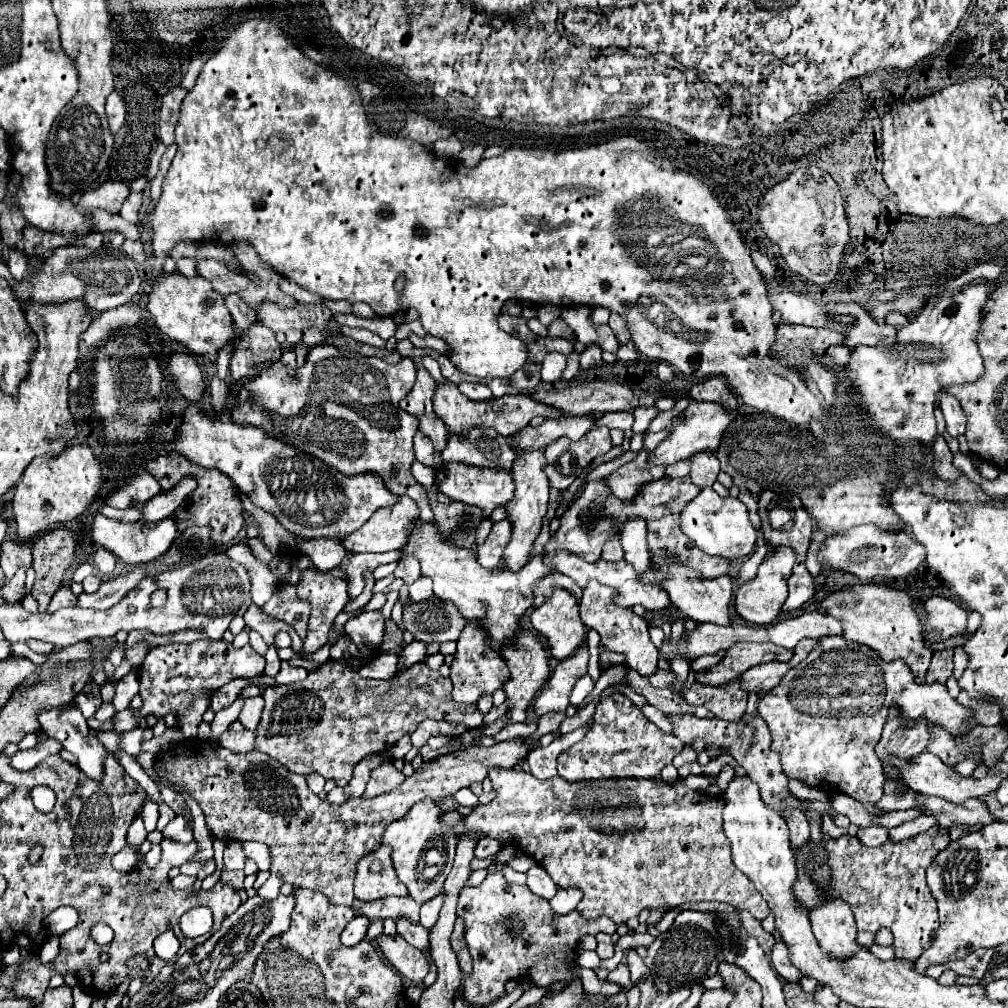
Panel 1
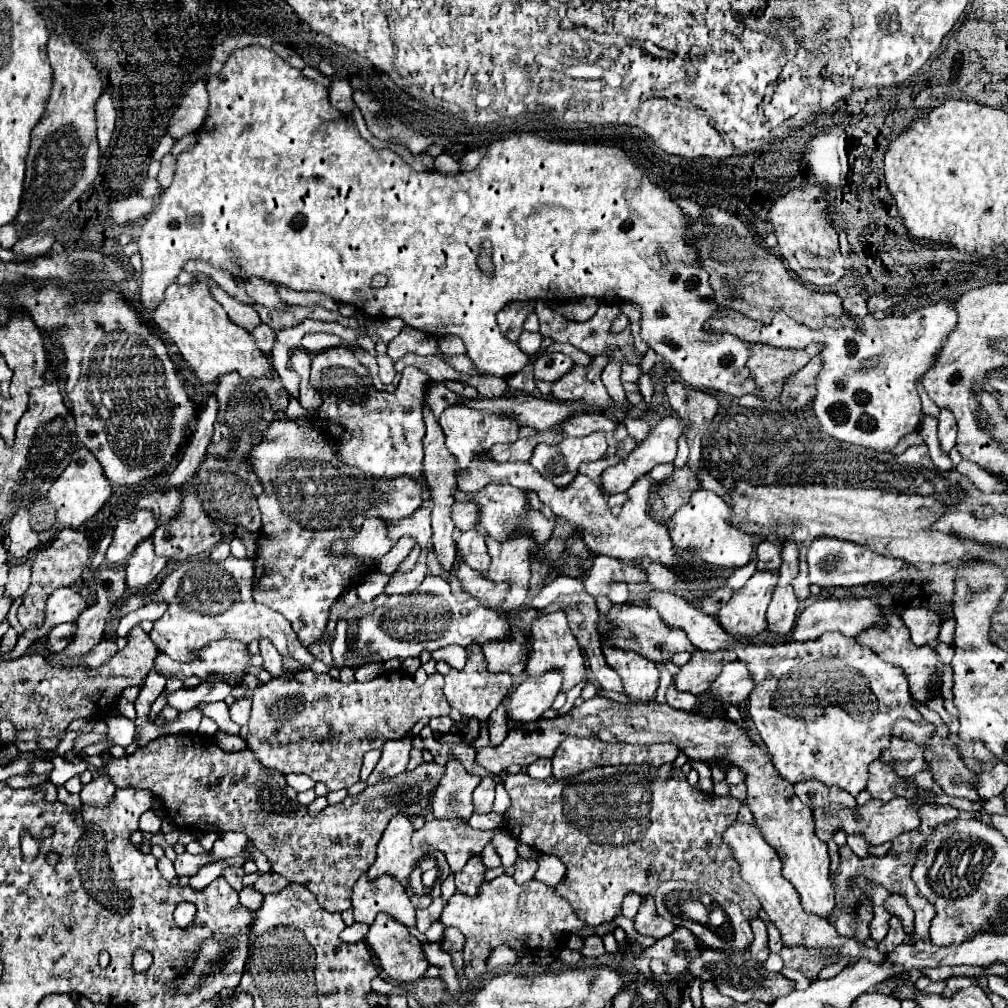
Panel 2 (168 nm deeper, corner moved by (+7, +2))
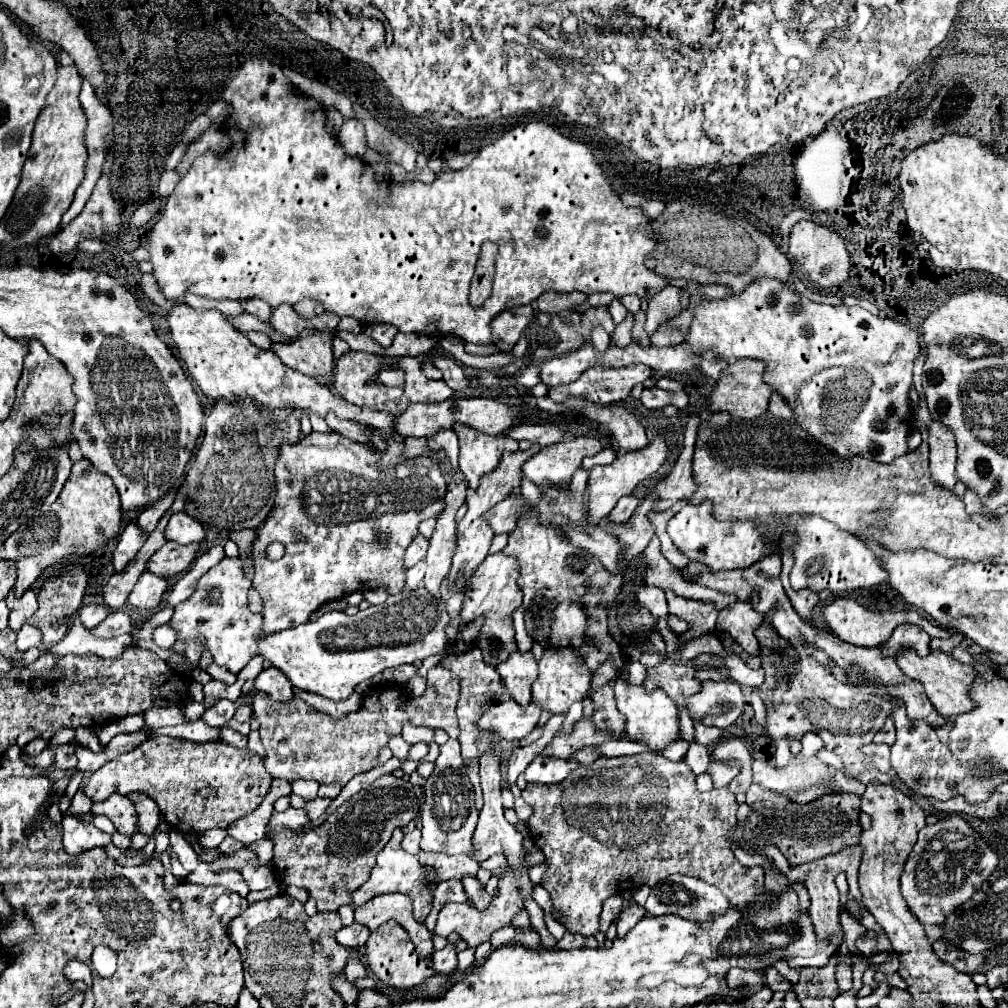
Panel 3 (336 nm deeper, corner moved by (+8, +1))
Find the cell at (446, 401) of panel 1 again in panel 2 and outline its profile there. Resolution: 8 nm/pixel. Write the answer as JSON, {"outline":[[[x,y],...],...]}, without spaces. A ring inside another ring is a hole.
{"outline":[[[449,405],[441,417],[439,425],[445,433],[445,445],[455,455],[459,469],[465,469],[473,457],[473,451],[489,451],[495,443],[513,443],[519,437],[519,425],[507,421],[509,417],[493,417],[491,413],[477,413],[477,409],[469,409],[467,405]]]}

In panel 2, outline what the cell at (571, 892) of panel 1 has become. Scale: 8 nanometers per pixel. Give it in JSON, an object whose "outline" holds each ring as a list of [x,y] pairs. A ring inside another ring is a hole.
{"outline":[[[539,855],[537,859],[539,863],[539,869],[535,873],[535,879],[549,885],[551,889],[557,889],[563,881],[565,881],[565,865],[553,857],[553,855]]]}

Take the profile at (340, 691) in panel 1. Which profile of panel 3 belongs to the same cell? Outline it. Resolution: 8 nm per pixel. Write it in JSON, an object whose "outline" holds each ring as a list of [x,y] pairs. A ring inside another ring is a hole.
{"outline":[[[434,666],[427,674],[426,692],[418,698],[406,696],[402,688],[386,686],[364,698],[358,712],[334,720],[312,710],[304,700],[294,696],[292,702],[276,702],[266,694],[254,694],[252,706],[260,722],[260,738],[266,748],[264,766],[272,778],[316,780],[318,784],[348,784],[356,774],[368,772],[378,764],[378,752],[390,736],[400,734],[402,724],[410,720],[416,726],[442,728],[450,738],[458,738],[456,704],[460,698],[460,680],[444,666]]]}

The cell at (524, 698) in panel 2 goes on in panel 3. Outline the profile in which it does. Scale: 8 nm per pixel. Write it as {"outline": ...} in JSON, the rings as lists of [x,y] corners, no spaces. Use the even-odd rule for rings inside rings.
{"outline":[[[506,700],[486,710],[478,720],[478,728],[486,734],[496,734],[502,740],[522,740],[536,728],[540,712],[540,706],[534,702],[524,708],[514,700]]]}

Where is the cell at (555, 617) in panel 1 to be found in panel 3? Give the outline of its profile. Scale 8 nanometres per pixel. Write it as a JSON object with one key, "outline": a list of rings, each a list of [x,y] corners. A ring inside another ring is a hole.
{"outline":[[[546,650],[542,660],[538,662],[538,678],[532,686],[532,702],[542,706],[542,710],[550,710],[552,714],[564,714],[574,702],[586,698],[590,690],[590,674],[584,662],[574,654],[574,650]]]}

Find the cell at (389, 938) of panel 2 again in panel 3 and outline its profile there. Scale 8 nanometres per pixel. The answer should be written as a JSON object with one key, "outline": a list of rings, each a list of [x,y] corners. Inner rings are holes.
{"outline":[[[384,922],[378,930],[370,934],[370,938],[364,944],[364,958],[370,968],[370,972],[386,986],[398,988],[398,990],[408,990],[424,982],[426,978],[432,976],[432,960],[426,958],[422,960],[416,954],[416,948],[412,946],[406,930],[396,924],[396,922]]]}

